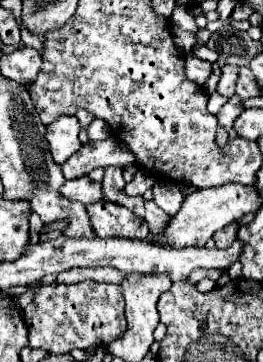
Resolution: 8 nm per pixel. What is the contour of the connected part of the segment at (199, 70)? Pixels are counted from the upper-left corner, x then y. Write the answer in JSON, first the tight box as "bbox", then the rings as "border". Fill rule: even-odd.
{"bbox":[186,54,212,86],"border":[[[188,54],[186,56],[186,72],[188,72],[188,80],[204,86],[204,82],[212,74],[212,64],[198,60],[194,54]]]}

